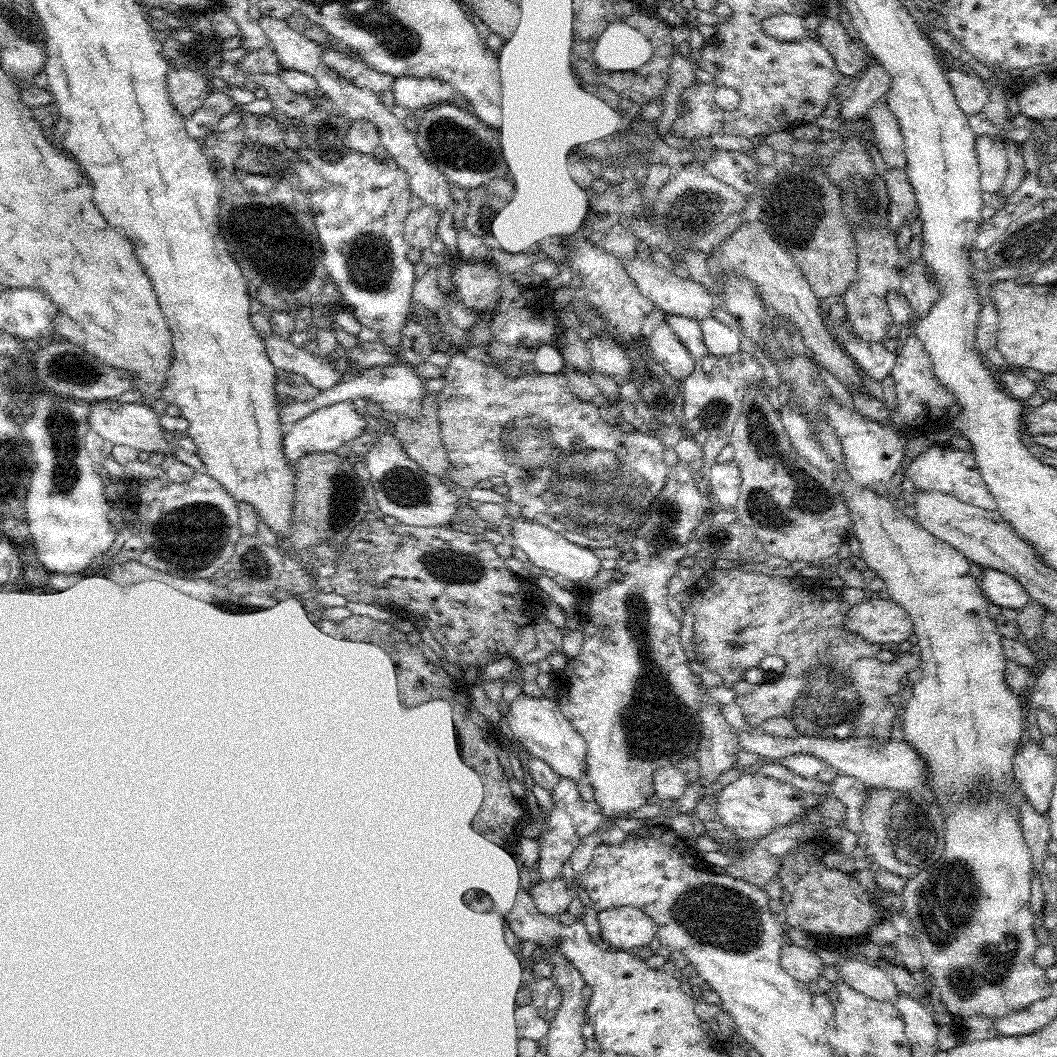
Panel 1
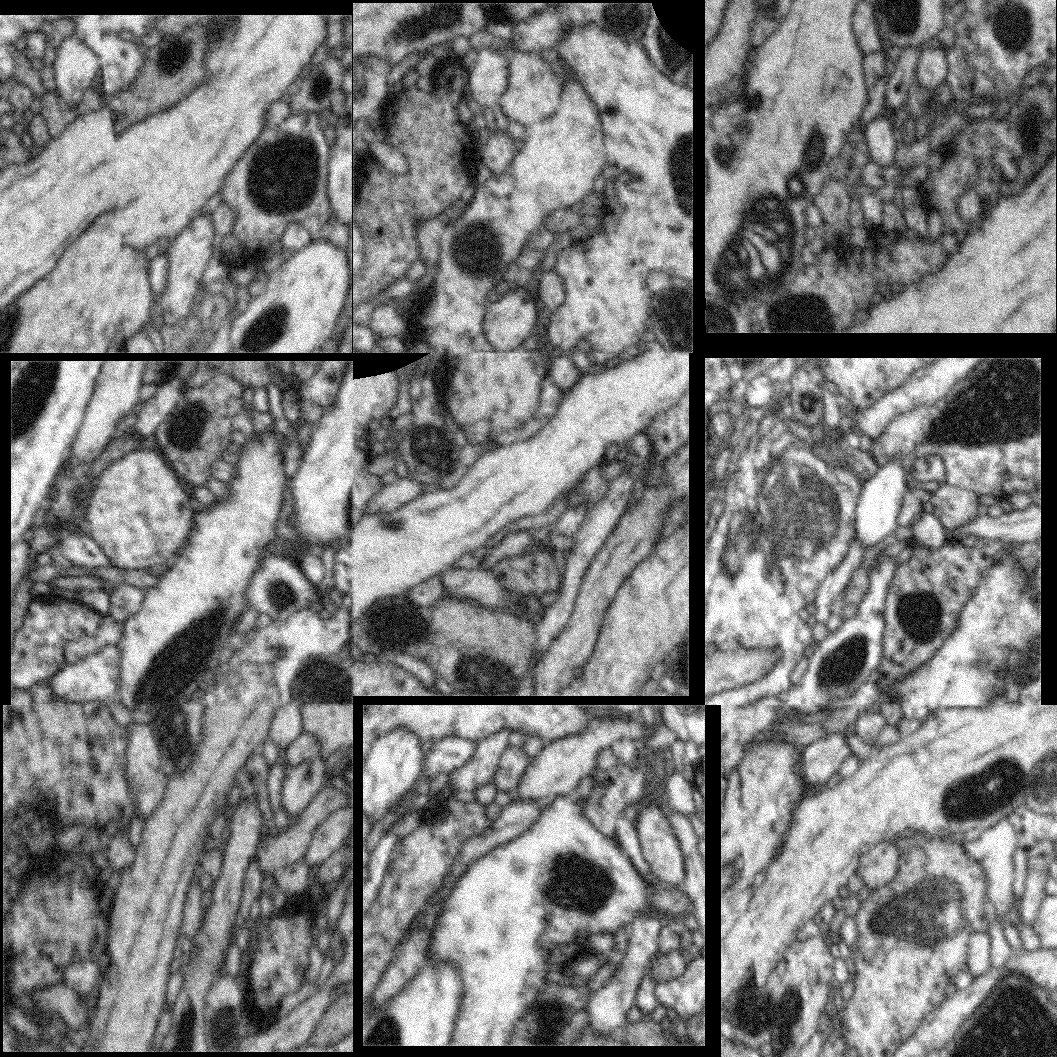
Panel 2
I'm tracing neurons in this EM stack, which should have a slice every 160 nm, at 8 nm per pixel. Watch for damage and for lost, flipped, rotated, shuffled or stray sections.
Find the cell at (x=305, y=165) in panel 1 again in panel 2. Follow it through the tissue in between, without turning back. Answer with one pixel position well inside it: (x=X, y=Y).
(x=998, y=47)

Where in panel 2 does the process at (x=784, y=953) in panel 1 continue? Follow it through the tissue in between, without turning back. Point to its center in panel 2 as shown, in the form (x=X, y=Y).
(x=498, y=153)

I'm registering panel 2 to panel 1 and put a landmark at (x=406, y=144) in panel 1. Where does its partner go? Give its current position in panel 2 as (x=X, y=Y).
(x=918, y=32)

